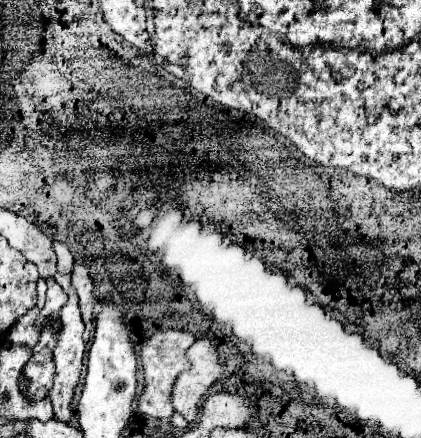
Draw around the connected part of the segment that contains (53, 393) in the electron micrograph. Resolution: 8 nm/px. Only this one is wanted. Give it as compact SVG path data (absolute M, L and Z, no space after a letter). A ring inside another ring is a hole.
M56 274L54 280L68 292L68 302L66 306L60 310L60 318L62 318L62 332L60 338L54 346L54 364L56 364L56 372L54 372L54 382L52 388L48 390L48 398L54 404L56 416L62 422L72 420L72 410L70 410L70 400L74 398L74 388L80 382L80 374L82 374L82 358L84 358L84 340L82 340L82 332L84 332L84 322L80 320L80 308L78 308L78 300L76 300L76 292L72 292L72 284L70 284L70 276L64 274Z

